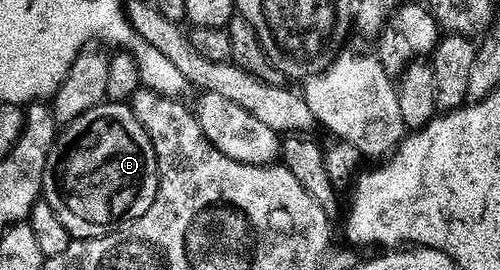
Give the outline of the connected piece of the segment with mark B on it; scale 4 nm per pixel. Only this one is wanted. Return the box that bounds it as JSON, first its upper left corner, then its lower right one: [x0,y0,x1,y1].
[41,102,161,242]

